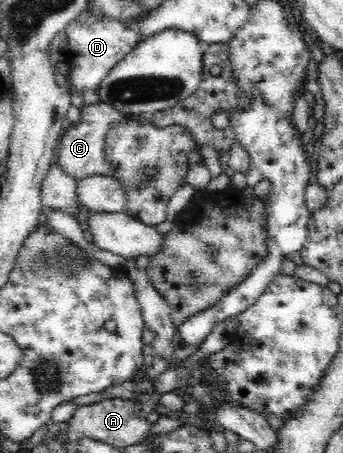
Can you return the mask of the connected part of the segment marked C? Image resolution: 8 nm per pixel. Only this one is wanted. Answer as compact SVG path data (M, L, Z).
M100 101L95 102L95 104L83 104L78 109L80 110L79 118L74 123L66 124L58 139L58 152L55 164L77 181L85 176L111 177L113 166L105 161L104 134L113 123L119 119L127 118L127 115Z

